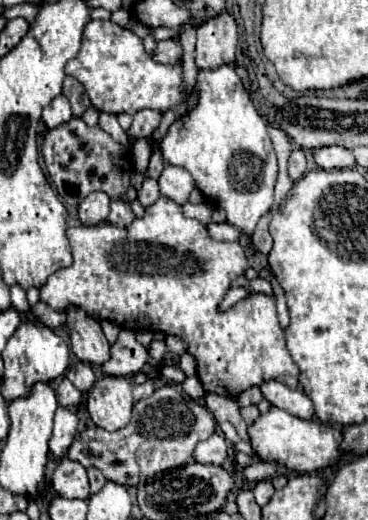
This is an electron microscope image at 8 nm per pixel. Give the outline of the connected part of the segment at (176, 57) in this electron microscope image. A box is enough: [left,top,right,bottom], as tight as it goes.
[154,40,182,64]

